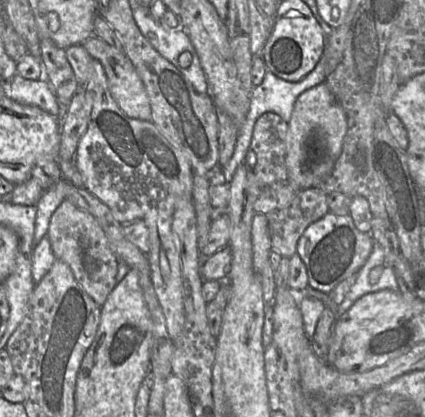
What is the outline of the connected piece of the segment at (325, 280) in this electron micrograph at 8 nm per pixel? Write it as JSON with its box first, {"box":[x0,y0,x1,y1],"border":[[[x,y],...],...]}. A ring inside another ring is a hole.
{"box":[296,213,375,293],"border":[[[327,213],[309,225],[298,240],[296,254],[304,262],[308,273],[308,287],[330,293],[341,281],[357,272],[369,257],[375,241],[371,233],[359,231],[349,214],[344,216]]]}

